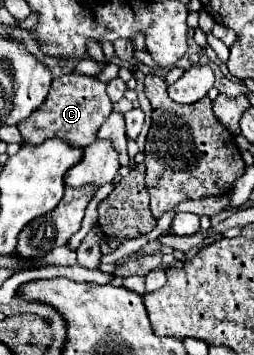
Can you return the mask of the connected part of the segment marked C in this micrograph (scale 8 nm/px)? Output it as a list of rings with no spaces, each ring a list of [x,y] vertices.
[[[63,74],[61,78],[51,82],[51,90],[45,98],[45,102],[25,120],[19,122],[19,132],[25,138],[25,144],[39,144],[47,138],[59,136],[73,146],[89,146],[97,140],[97,130],[111,114],[113,104],[109,102],[109,96],[105,94],[105,84],[95,80],[93,76],[81,76],[81,74]]]

